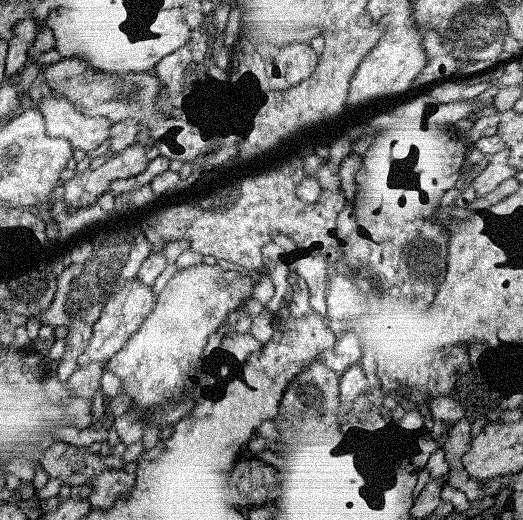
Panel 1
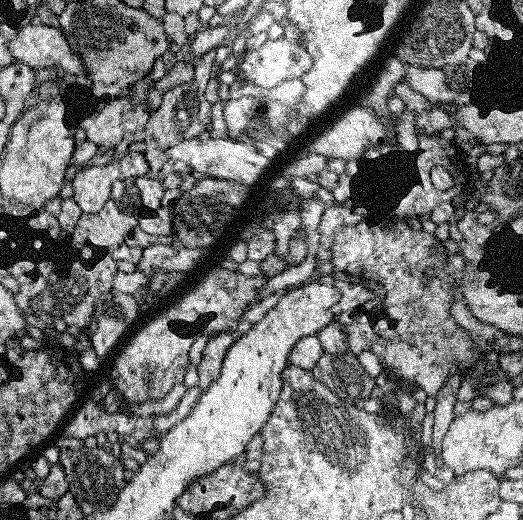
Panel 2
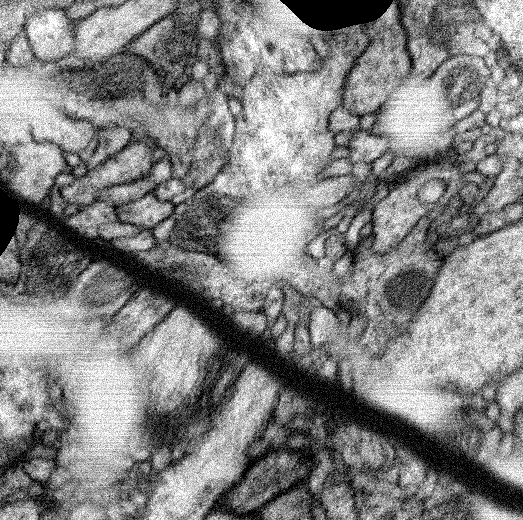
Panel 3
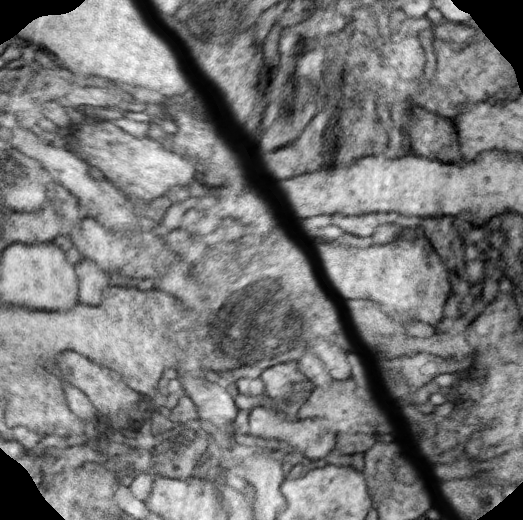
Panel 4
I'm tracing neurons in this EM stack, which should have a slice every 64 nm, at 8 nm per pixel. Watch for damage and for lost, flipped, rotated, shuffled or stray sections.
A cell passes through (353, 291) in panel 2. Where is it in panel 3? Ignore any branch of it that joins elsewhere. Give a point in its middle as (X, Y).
(323, 325)

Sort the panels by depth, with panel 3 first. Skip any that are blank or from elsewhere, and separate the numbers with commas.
3, 1, 4, 2

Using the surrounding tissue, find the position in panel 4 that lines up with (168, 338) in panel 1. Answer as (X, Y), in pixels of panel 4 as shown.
(394, 276)

